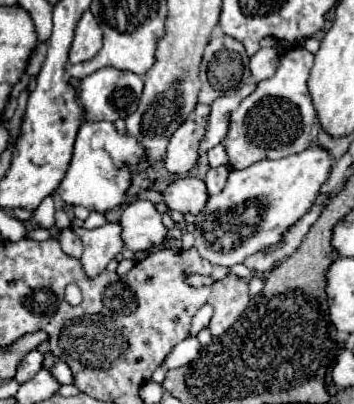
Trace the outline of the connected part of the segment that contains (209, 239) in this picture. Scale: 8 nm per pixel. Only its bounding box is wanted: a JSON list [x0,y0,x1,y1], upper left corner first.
[195,143,333,267]

